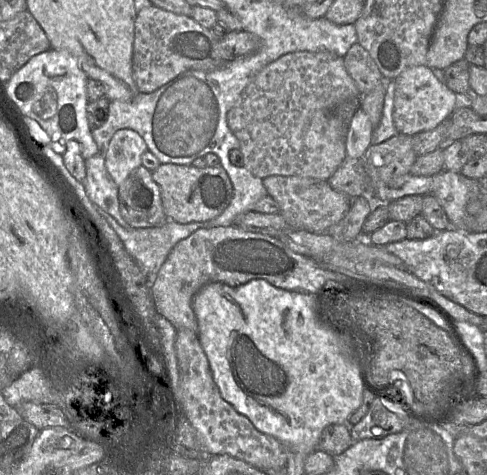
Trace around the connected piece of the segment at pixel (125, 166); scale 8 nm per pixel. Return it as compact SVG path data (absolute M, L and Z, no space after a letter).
M120 129L112 136L105 159L109 176L117 186L142 165L142 155L148 150L144 139L134 130Z

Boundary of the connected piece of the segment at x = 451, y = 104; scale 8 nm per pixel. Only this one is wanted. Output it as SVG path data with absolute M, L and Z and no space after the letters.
M427 64L412 66L404 70L396 79L393 121L398 133L414 134L435 129L458 107L459 96L445 82L441 82Z

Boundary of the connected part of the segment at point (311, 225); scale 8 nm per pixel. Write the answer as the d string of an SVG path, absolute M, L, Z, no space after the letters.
M273 175L263 179L263 185L279 206L279 213L294 230L315 234L325 233L349 211L352 198L334 190L327 180L300 176Z

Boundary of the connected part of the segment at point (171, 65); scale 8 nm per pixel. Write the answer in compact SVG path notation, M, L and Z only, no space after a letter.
M156 6L137 13L133 43L133 78L138 93L151 93L189 70L211 71L227 61L221 55L219 39L190 16L178 15Z

